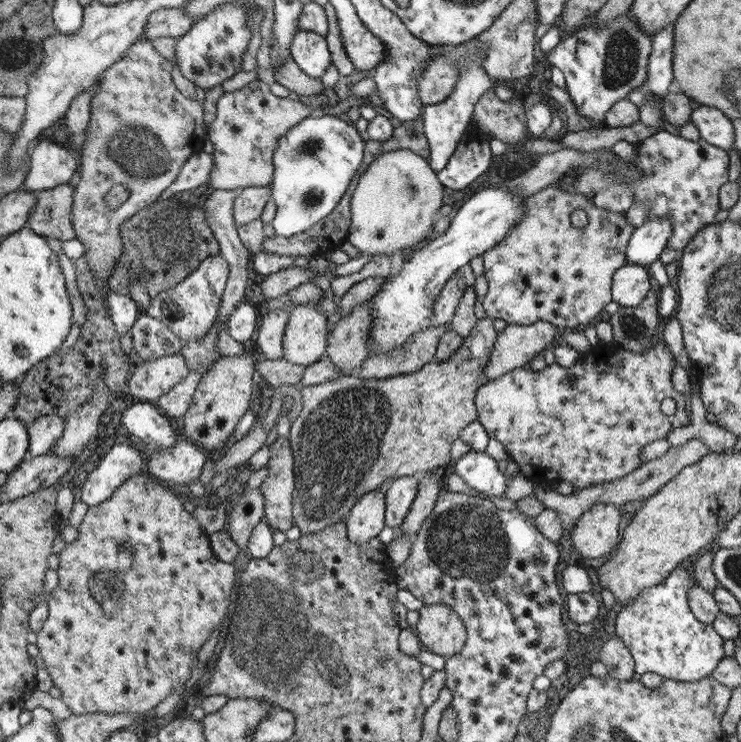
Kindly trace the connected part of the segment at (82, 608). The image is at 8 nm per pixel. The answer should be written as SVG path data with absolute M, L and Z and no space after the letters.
M133 476L133 478L125 480L105 502L101 502L97 506L89 506L87 514L83 516L77 530L79 530L77 540L67 544L65 550L59 554L59 558L61 558L59 570L57 570L59 584L51 594L45 596L47 598L47 620L43 622L43 628L37 632L37 640L35 640L39 656L45 664L43 672L49 674L53 688L57 688L61 692L61 700L73 712L73 716L81 716L81 714L89 714L89 712L147 714L147 712L155 710L165 696L171 696L171 692L175 692L175 688L179 690L189 680L191 650L203 646L211 628L217 626L225 616L225 608L229 604L229 592L231 592L231 584L233 584L233 564L221 562L209 548L207 534L199 528L195 518L181 508L181 502L175 496L171 496L171 492L157 486L155 482L151 482L145 476Z

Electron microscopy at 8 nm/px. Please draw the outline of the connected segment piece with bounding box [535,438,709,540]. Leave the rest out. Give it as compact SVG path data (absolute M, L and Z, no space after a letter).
M691 438L685 446L679 446L679 448L669 448L665 452L663 458L657 458L657 460L651 460L643 466L639 466L633 474L629 474L627 478L623 480L617 480L617 482L607 482L607 484L601 484L601 486L589 486L589 488L583 488L571 496L563 496L563 494L557 494L555 490L541 490L535 486L535 498L541 500L545 504L545 508L553 510L557 516L559 516L559 522L561 522L561 528L563 532L569 534L569 540L571 540L571 530L573 526L579 522L579 518L583 516L583 512L587 512L591 506L595 504L613 504L613 506L621 506L625 502L631 502L631 500L645 500L645 498L651 498L655 496L673 476L677 476L685 466L691 466L691 464L697 464L703 456L707 456L709 450L707 446L699 440L699 438Z

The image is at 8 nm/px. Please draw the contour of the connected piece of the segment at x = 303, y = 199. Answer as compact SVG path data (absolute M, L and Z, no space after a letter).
M313 114L295 124L273 152L273 176L271 202L275 204L275 218L271 228L275 236L297 236L305 234L311 226L317 226L323 218L335 210L345 190L353 180L357 180L357 170L365 160L365 140L357 134L343 116Z

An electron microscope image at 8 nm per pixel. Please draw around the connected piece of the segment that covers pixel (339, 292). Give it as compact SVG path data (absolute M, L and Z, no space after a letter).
M371 256L371 262L363 266L363 270L351 274L351 276L341 276L341 278L333 278L329 282L329 288L333 292L335 298L343 298L353 284L371 278L371 276L389 276L389 264L391 264L391 256Z

